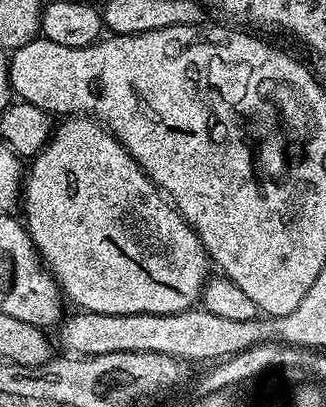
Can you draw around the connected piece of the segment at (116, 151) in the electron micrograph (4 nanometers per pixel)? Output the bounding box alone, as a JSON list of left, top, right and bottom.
[21,116,209,314]

